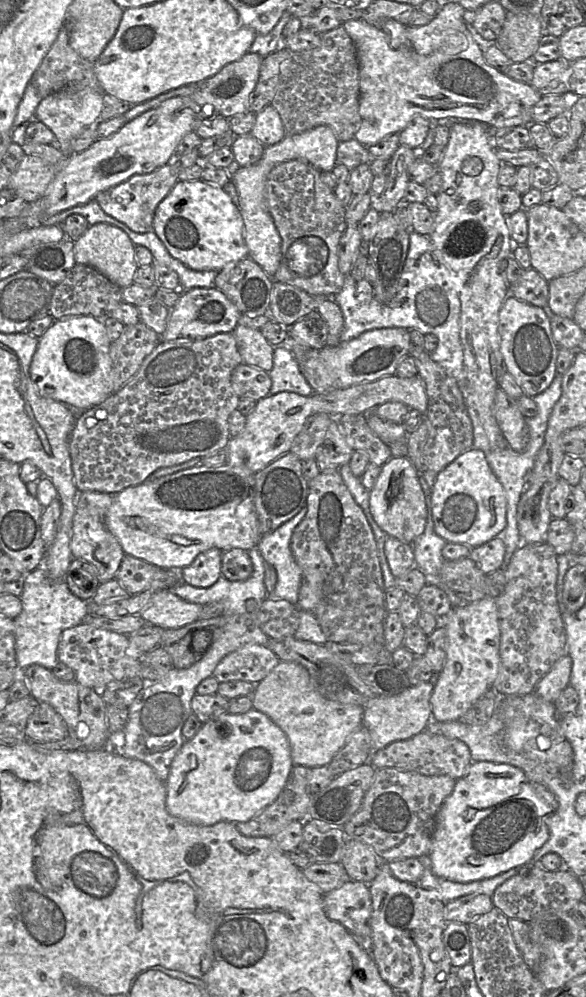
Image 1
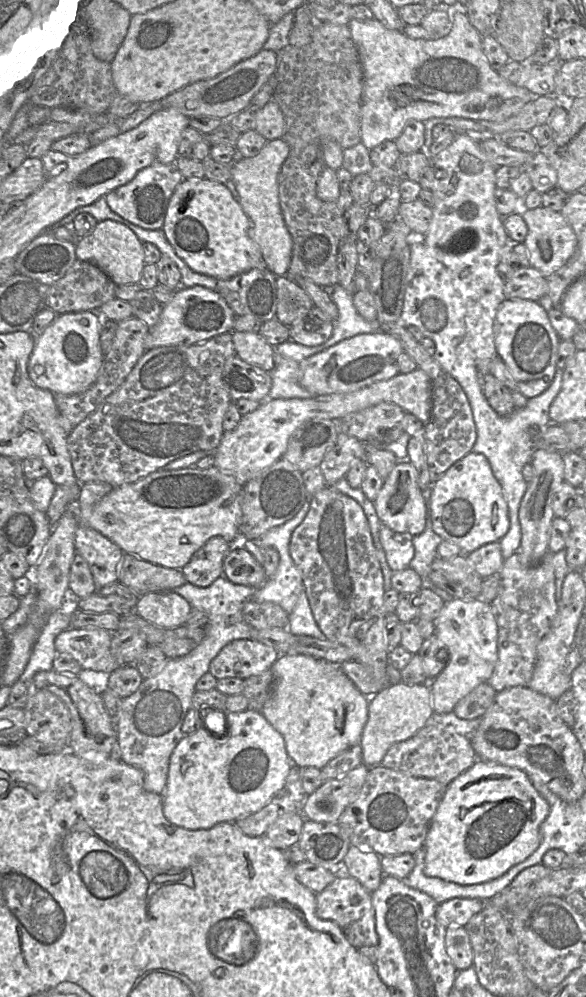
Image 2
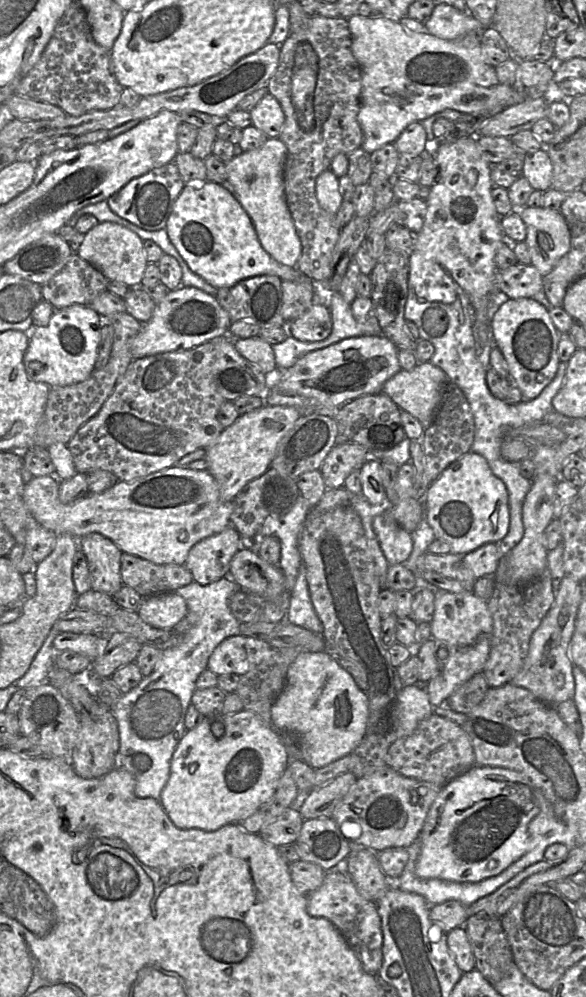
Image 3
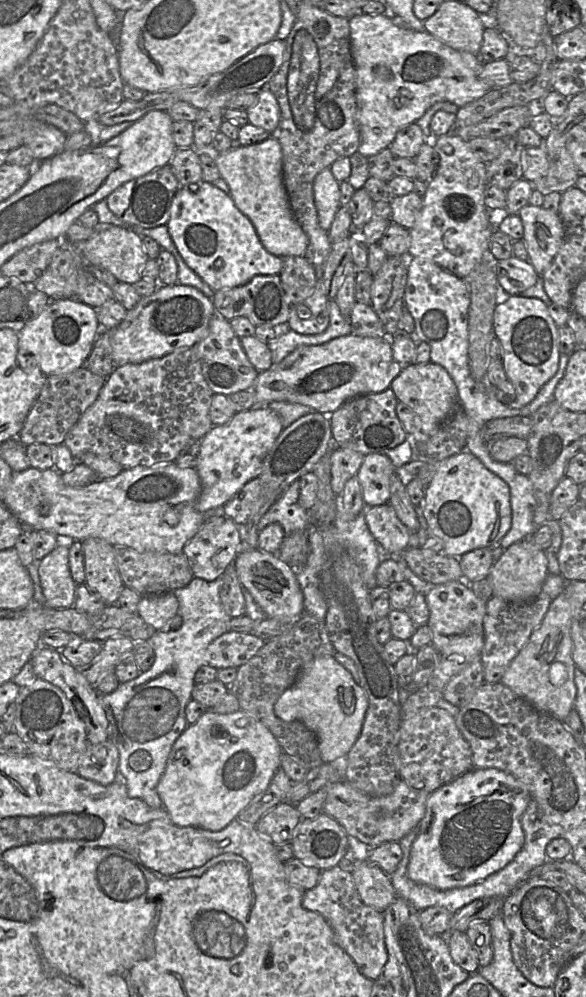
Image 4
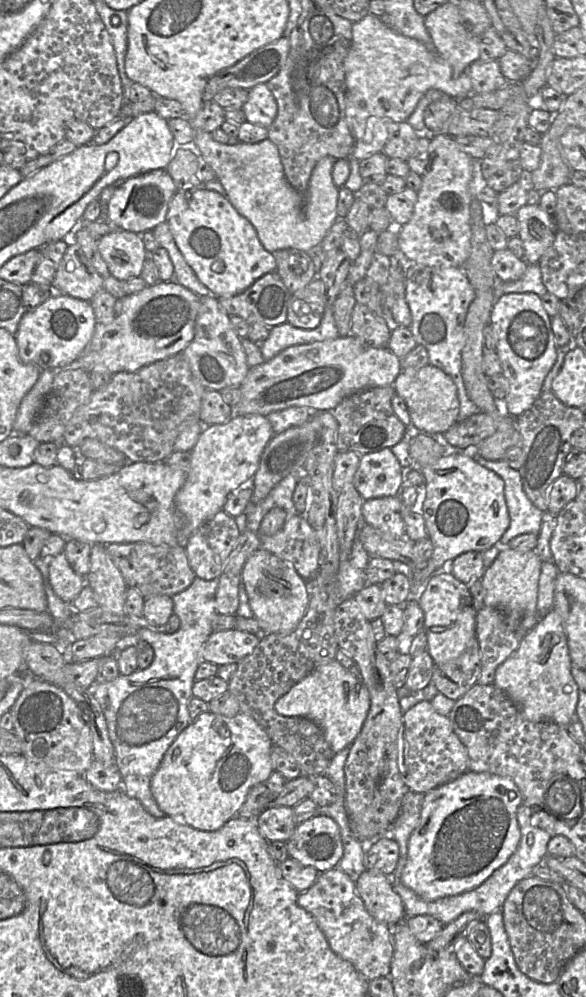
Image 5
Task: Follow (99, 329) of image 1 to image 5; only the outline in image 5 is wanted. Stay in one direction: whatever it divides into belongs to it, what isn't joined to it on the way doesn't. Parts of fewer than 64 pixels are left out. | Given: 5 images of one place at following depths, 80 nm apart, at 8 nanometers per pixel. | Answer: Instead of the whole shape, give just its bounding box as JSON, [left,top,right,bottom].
[15,293,96,370]

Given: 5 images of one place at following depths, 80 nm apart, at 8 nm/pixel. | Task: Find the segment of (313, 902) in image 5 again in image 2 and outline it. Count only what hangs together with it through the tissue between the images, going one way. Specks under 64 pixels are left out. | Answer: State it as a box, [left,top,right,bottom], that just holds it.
[316,873,379,963]

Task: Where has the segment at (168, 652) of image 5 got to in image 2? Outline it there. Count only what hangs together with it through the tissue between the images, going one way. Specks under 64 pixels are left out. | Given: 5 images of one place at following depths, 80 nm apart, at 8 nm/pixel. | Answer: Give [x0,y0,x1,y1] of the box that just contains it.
[115,575,258,794]

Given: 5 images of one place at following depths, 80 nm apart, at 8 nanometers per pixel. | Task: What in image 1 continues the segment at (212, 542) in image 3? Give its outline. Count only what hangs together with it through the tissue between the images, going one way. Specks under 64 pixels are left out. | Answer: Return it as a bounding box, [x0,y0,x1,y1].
[181,548,223,588]

